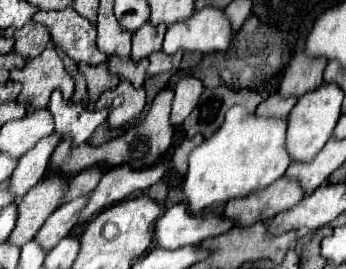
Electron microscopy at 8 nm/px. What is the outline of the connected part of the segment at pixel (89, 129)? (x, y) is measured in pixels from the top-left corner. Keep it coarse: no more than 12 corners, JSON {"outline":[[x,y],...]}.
{"outline":[[58,89],[48,107],[56,133],[86,143],[108,117],[66,101]]}

